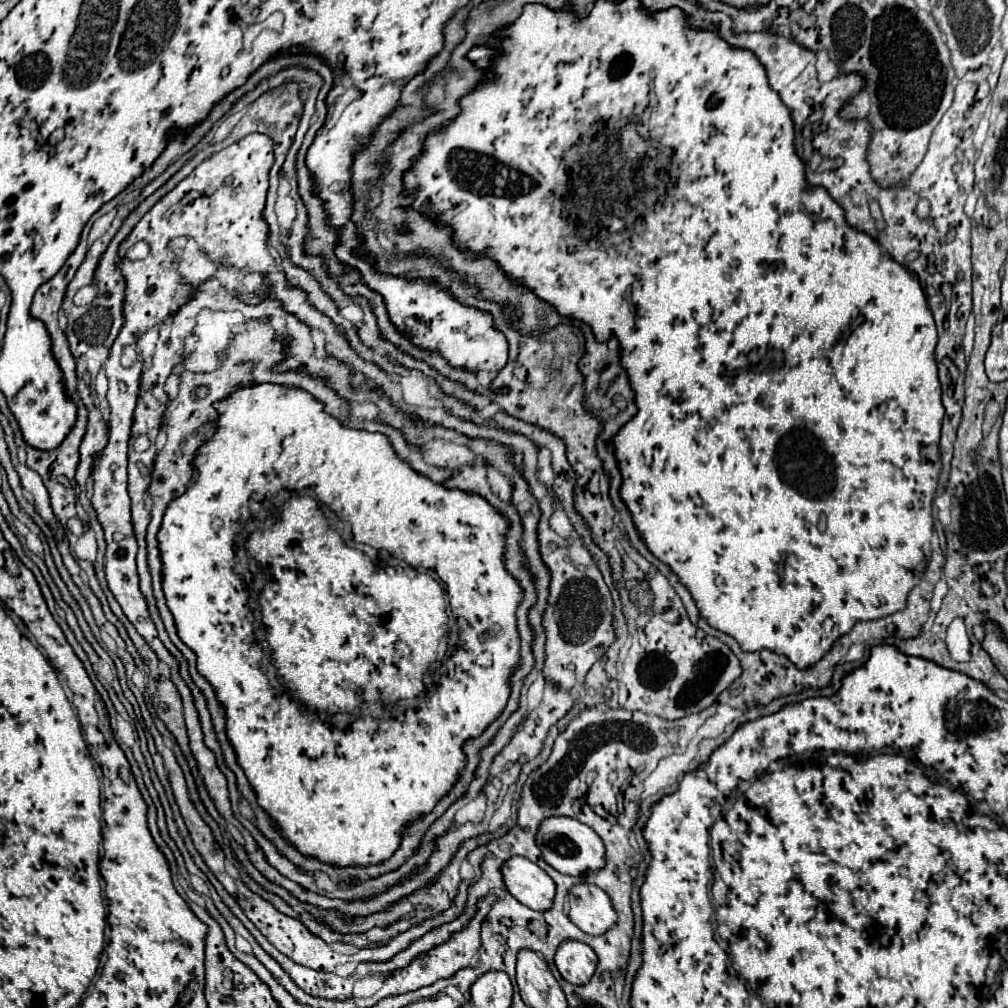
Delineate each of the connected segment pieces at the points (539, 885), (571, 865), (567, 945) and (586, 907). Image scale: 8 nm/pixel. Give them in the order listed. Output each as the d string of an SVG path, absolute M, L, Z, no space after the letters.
M510 857L502 865L504 885L522 905L534 911L546 911L552 903L556 885L554 881L526 857Z
M552 815L546 817L536 833L536 847L542 853L542 859L546 863L552 863L552 867L566 875L582 875L588 869L596 871L604 863L604 843L602 839L582 821L564 817L564 815Z
M566 939L558 945L556 955L554 955L554 963L556 963L560 975L568 983L584 985L590 981L592 973L596 971L598 959L586 943L576 941L576 939Z
M576 883L568 891L568 919L588 935L606 933L616 919L610 897L596 885Z

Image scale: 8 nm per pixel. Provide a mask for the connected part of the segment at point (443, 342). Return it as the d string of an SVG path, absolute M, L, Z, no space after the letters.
M364 267L366 287L384 297L390 323L410 337L410 343L442 355L450 367L462 371L488 371L498 373L508 361L508 343L502 333L492 329L492 317L478 309L462 307L444 291L436 289L426 281L406 281L406 279L378 279L376 273Z

